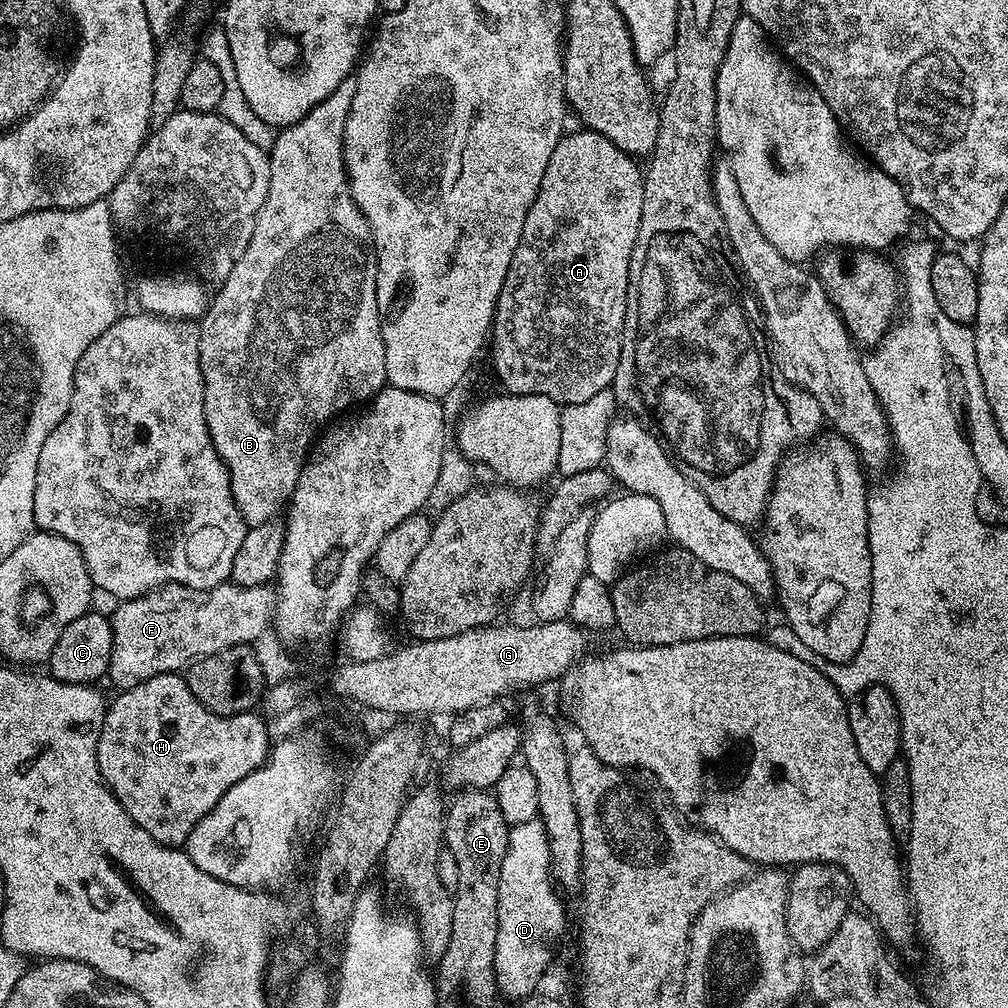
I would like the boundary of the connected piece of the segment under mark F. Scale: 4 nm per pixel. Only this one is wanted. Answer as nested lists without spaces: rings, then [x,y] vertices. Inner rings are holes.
[[[225,582],[213,588],[187,588],[184,584],[163,584],[161,588],[147,592],[144,596],[136,596],[133,600],[125,600],[117,603],[115,606],[117,607],[116,613],[111,613],[110,616],[112,629],[114,630],[114,650],[110,654],[110,666],[108,667],[107,679],[109,681],[113,680],[118,686],[117,689],[123,690],[138,686],[158,674],[166,674],[167,672],[179,673],[181,670],[187,669],[193,661],[199,660],[200,657],[218,654],[228,647],[238,646],[239,644],[251,645],[264,631],[269,631],[274,607],[274,592],[273,589],[268,586],[263,588],[247,588],[246,586],[238,586],[231,582]]]

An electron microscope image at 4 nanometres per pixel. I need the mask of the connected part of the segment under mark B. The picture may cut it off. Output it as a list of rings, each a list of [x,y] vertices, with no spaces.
[[[349,78],[342,82],[342,86],[338,86],[338,90],[334,90],[334,94],[330,94],[330,98],[326,98],[322,102],[318,102],[318,106],[314,106],[314,110],[310,110],[310,114],[306,114],[298,122],[281,127],[276,133],[276,141],[273,142],[270,155],[268,157],[268,165],[270,166],[270,190],[266,194],[266,202],[262,202],[262,210],[258,210],[256,221],[254,222],[254,230],[250,234],[250,242],[246,246],[246,250],[242,254],[242,258],[238,258],[238,262],[234,262],[234,270],[230,270],[230,274],[219,285],[220,288],[216,292],[216,297],[211,297],[210,303],[205,307],[204,315],[199,317],[198,327],[200,330],[200,341],[198,342],[198,354],[200,355],[200,365],[202,366],[202,382],[204,383],[204,413],[206,414],[206,426],[208,433],[212,436],[214,442],[214,450],[218,450],[218,454],[222,458],[222,462],[226,466],[226,470],[230,476],[230,490],[234,502],[240,511],[240,517],[244,520],[248,528],[258,526],[267,520],[275,520],[285,511],[286,505],[292,499],[294,494],[294,486],[298,482],[300,472],[304,469],[306,461],[310,456],[310,449],[313,447],[314,441],[318,436],[318,429],[321,426],[327,425],[335,412],[347,413],[348,407],[351,404],[363,405],[365,402],[371,401],[372,397],[377,392],[381,391],[386,384],[386,346],[382,342],[382,309],[378,298],[376,297],[376,253],[372,247],[372,231],[366,222],[366,218],[362,214],[362,210],[358,210],[358,206],[352,201],[352,192],[348,189],[348,173],[344,170],[344,127],[346,126],[346,118],[350,114],[350,102],[354,102],[354,90],[356,89],[355,79]]]

